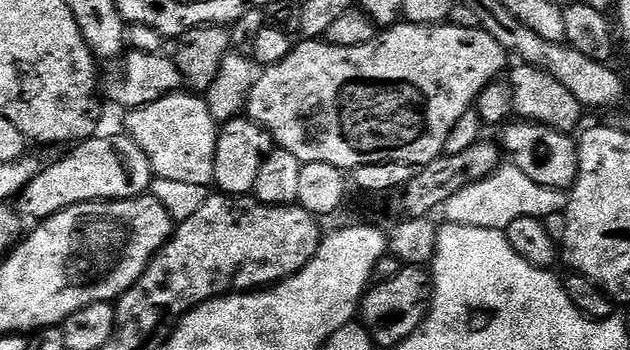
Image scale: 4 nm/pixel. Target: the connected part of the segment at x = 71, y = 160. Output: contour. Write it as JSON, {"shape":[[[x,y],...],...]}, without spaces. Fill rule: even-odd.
{"shape":[[[127,133],[103,135],[75,144],[69,150],[72,151],[69,155],[62,156],[49,167],[47,164],[40,170],[38,177],[30,181],[30,185],[22,188],[18,196],[18,211],[25,220],[43,221],[68,207],[83,203],[133,199],[151,188],[154,180],[151,163],[132,136]]]}

